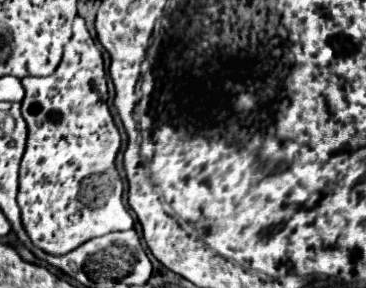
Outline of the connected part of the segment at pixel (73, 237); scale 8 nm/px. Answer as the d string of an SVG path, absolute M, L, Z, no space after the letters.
M76 16L72 24L72 38L64 46L64 56L56 72L48 78L22 78L26 96L22 100L22 116L28 124L28 144L20 164L20 190L18 206L24 212L22 224L32 244L48 254L62 256L82 246L86 240L110 232L132 230L134 220L124 204L124 180L116 168L116 156L121 137L108 110L108 82L104 72L102 52L92 40L84 18Z

